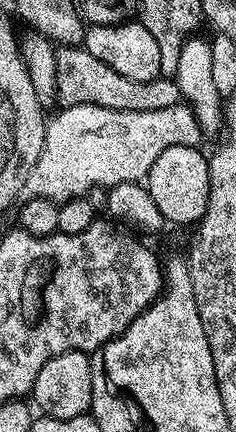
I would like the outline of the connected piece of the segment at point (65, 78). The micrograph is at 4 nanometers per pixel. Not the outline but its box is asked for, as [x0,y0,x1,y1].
[55,45,180,111]

